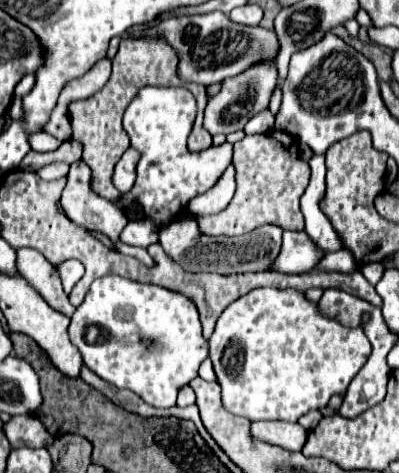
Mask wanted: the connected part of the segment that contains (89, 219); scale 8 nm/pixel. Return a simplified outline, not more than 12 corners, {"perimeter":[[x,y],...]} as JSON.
{"perimeter":[[70,165],[68,217],[106,233],[118,251],[148,265],[148,253],[118,241],[128,217],[92,189],[92,169]]}

